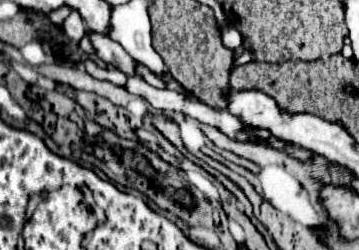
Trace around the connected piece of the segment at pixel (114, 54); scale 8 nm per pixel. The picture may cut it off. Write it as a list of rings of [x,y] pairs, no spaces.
[[[90,35],[90,41],[92,41],[94,49],[96,49],[96,55],[98,55],[104,63],[108,63],[108,65],[120,69],[120,71],[126,73],[128,77],[138,77],[138,75],[140,75],[140,73],[136,71],[136,65],[138,65],[136,59],[132,59],[132,57],[128,55],[128,51],[126,51],[124,47],[120,47],[120,43],[112,41],[112,39],[106,37],[106,35]]]

